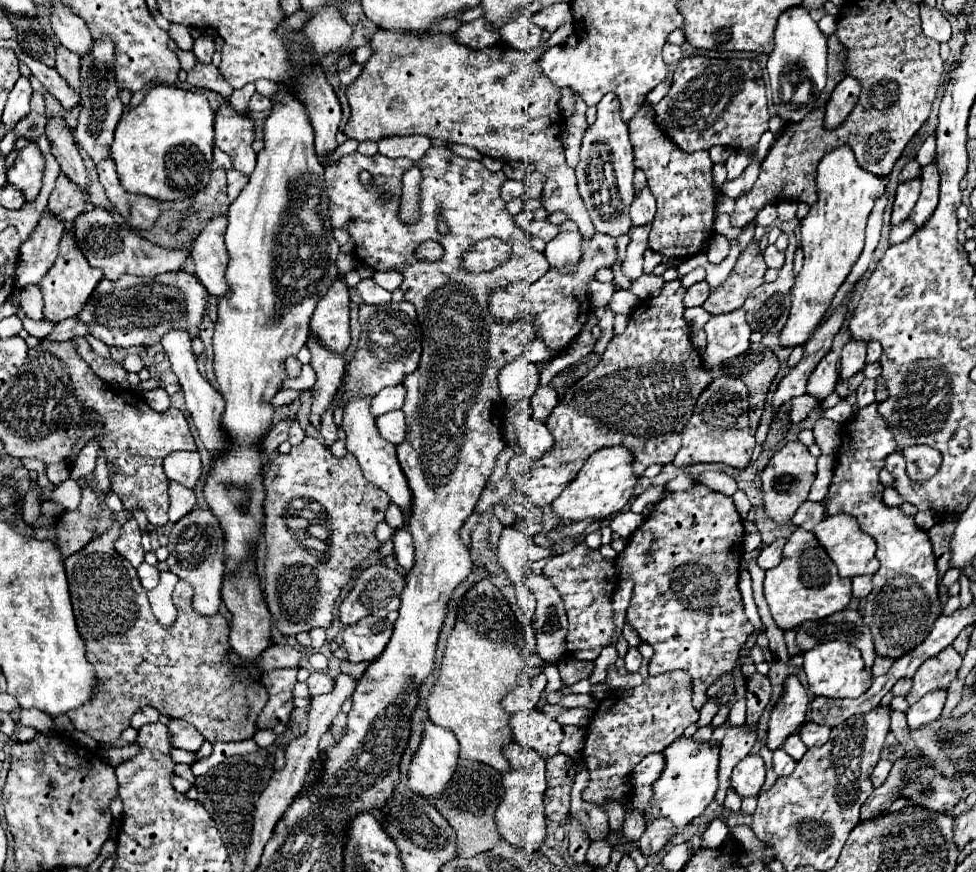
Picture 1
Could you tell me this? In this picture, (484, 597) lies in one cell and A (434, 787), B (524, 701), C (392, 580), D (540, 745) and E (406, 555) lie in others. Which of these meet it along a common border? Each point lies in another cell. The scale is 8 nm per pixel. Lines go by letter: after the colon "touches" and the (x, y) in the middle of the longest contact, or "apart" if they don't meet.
A: touches (449, 730)
B: touches (508, 692)
C: apart
D: touches (510, 728)
E: apart

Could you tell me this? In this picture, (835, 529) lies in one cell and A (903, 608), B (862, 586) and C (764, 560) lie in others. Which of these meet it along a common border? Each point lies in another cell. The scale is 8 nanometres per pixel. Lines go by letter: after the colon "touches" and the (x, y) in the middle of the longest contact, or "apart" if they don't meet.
A: touches (862, 531)
B: touches (861, 574)
C: apart

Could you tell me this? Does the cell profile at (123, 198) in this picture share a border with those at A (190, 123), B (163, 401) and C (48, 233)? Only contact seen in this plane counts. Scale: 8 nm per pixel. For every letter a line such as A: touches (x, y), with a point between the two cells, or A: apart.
A: touches (127, 190)
B: apart
C: apart

